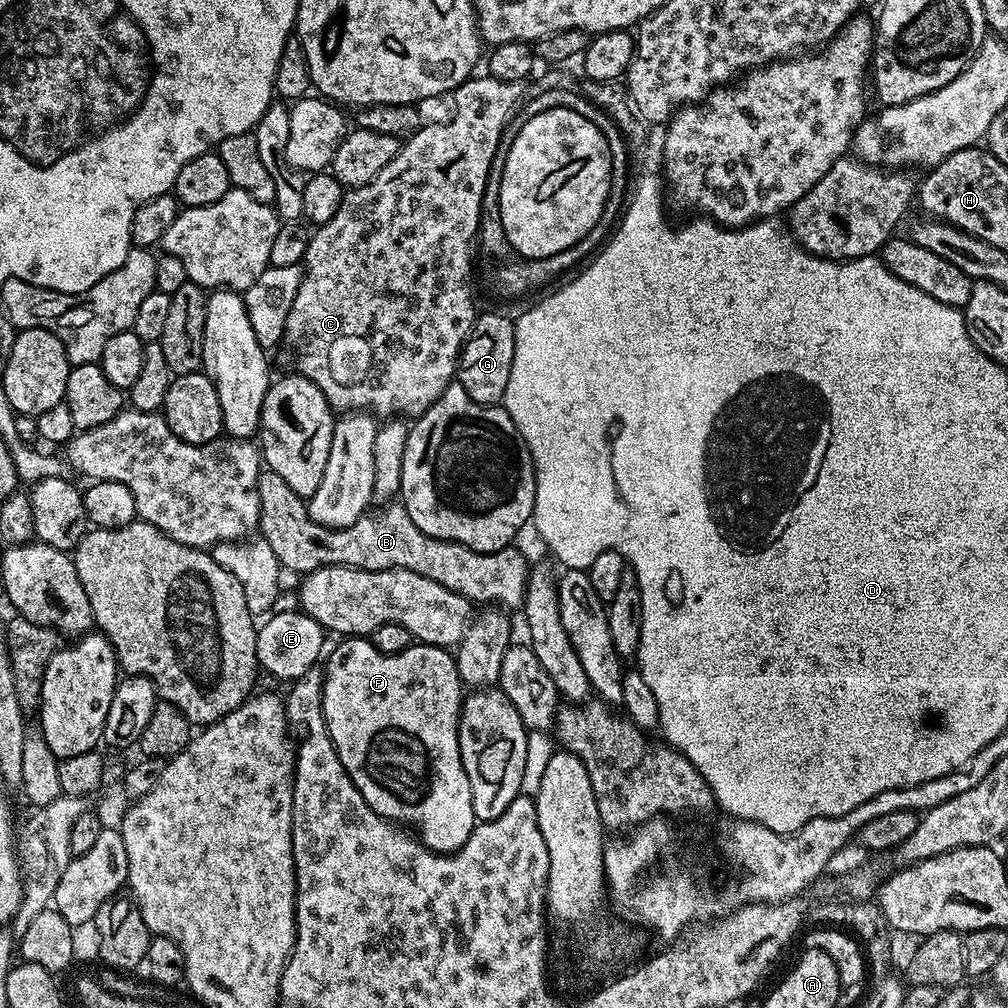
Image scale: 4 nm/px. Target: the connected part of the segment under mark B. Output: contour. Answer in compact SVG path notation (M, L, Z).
M271 470L261 471L258 478L258 498L260 499L260 523L258 525L259 535L274 550L281 569L299 574L307 574L316 571L317 568L329 568L331 564L340 564L343 568L365 568L371 572L386 570L387 568L405 568L414 570L414 574L422 574L442 586L446 590L454 590L462 594L467 600L479 602L484 606L499 606L504 610L519 609L524 603L524 591L528 585L530 567L528 560L516 549L516 546L509 546L497 552L475 552L461 544L455 544L449 540L435 540L432 536L422 534L414 522L410 522L410 514L406 514L403 503L388 502L383 505L381 512L369 511L354 526L345 528L327 528L314 518L310 518L305 497L294 494L282 478Z

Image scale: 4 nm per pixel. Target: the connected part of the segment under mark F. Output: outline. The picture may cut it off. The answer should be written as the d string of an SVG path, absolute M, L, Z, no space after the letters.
M362 636L339 642L332 653L327 653L328 661L326 656L322 664L322 710L346 774L379 816L400 826L413 824L420 843L431 852L457 852L470 838L478 821L470 798L470 778L466 778L460 753L462 685L455 655L447 648L419 642L398 654L382 654L371 639Z

